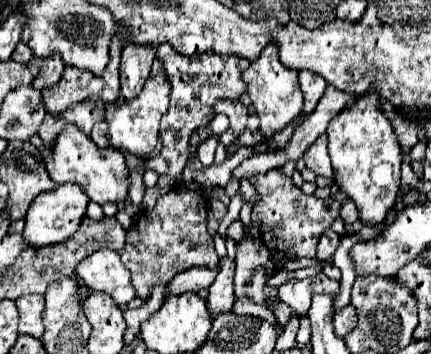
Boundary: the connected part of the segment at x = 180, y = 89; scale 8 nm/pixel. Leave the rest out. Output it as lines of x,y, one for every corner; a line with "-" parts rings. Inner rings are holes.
161,44
157,48
157,56
165,62
165,76
171,82
171,106
167,114
161,118
161,138
163,148
157,158
151,158
147,166
159,174
165,174
173,182
181,182
183,168
189,158
189,136
193,130
203,128
211,120
211,108
219,98
237,100
245,92
245,82
241,72
247,66
245,58
237,56
219,56
219,54
195,54
195,58
187,58
175,54
169,44
-
205,88
209,90
203,90

